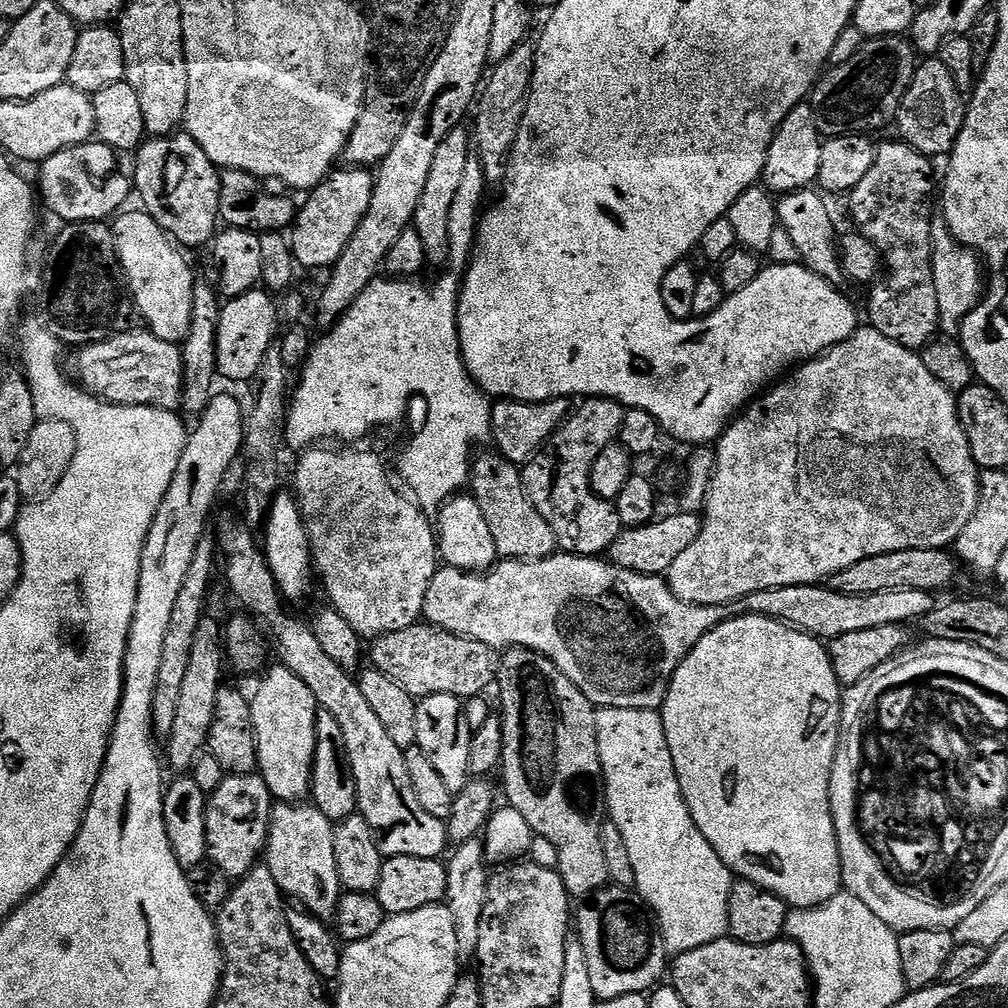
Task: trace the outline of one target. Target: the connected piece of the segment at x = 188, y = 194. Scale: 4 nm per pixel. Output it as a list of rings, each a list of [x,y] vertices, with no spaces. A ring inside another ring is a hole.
[[[169,134],[145,139],[134,159],[134,192],[144,203],[141,204],[143,211],[149,212],[177,245],[188,249],[200,248],[205,243],[205,247],[215,237],[221,223],[218,210],[220,172],[210,158],[206,158],[206,150],[202,150],[190,135]]]

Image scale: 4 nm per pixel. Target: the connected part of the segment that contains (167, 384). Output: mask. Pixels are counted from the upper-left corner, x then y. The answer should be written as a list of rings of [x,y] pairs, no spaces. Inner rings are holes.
[[[117,332],[97,344],[86,344],[76,356],[75,379],[109,404],[134,404],[176,410],[184,399],[184,354],[153,332]]]

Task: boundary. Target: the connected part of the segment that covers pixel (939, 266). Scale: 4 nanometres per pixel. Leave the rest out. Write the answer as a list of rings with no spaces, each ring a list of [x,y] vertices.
[[[942,218],[932,221],[932,269],[934,286],[938,286],[938,310],[940,332],[945,336],[956,336],[964,320],[973,312],[986,292],[986,272],[980,269],[982,260],[977,253],[964,244],[959,244]]]

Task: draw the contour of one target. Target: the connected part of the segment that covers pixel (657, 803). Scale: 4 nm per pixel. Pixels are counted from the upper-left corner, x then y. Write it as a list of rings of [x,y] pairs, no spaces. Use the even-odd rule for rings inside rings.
[[[600,708],[596,714],[596,729],[604,771],[602,792],[606,797],[606,812],[611,823],[622,830],[622,842],[626,842],[626,850],[630,850],[630,866],[634,866],[636,875],[635,891],[651,906],[664,936],[664,947],[669,953],[679,954],[721,939],[728,932],[728,899],[734,873],[718,858],[714,846],[706,842],[682,798],[682,786],[678,786],[661,713],[651,708]]]

